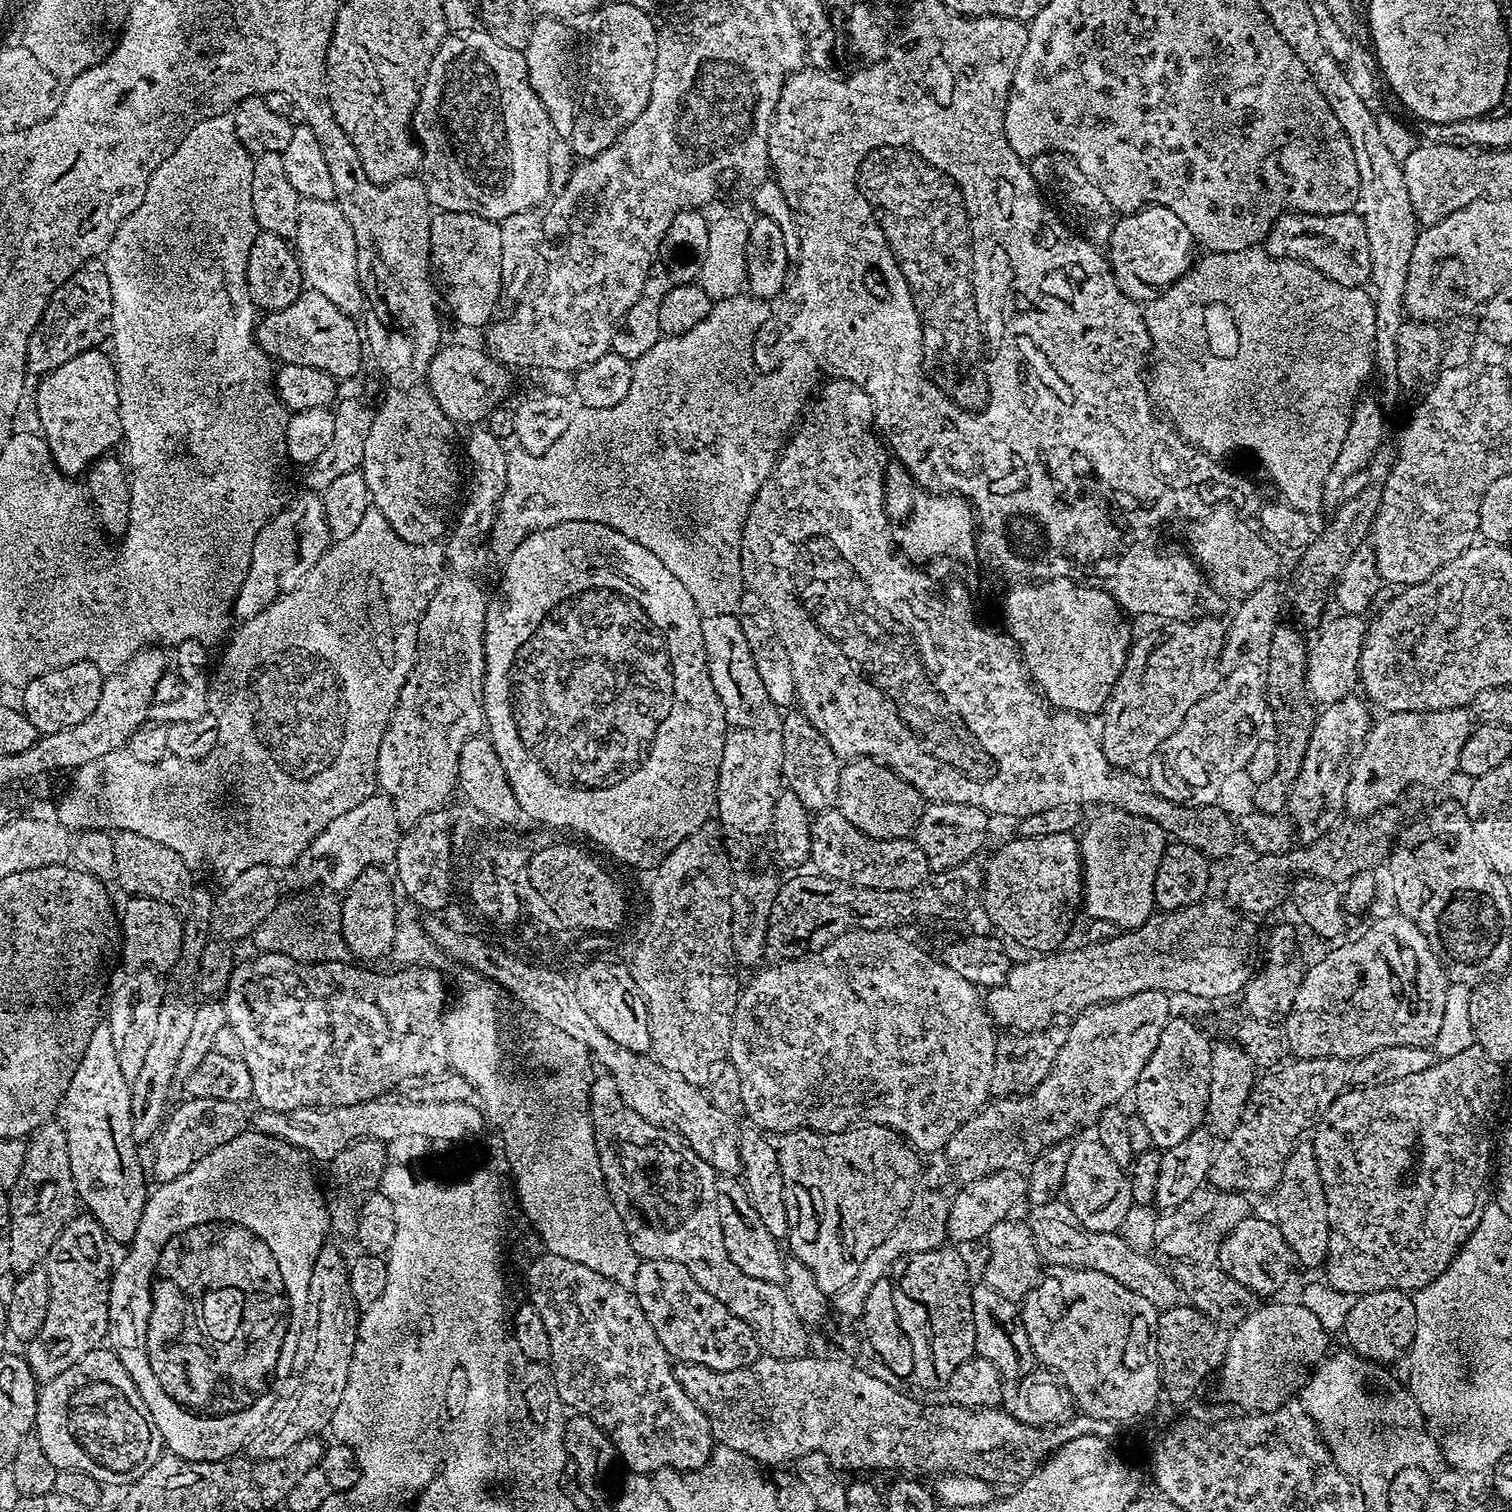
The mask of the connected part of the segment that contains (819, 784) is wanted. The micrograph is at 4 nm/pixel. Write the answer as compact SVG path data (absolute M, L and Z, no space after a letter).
M792 710L784 716L784 771L787 787L798 794L809 813L819 814L837 807L840 798L841 757L830 746L818 726L803 711Z

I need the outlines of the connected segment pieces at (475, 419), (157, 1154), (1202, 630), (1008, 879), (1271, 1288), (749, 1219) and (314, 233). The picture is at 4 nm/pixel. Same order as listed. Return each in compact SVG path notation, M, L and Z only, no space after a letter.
M445 343L434 354L428 367L428 389L453 424L476 426L495 410L496 404L507 398L508 391L512 388L511 375L513 373L488 355L483 347L471 348L468 344Z
M203 1094L193 1095L193 1100L180 1104L167 1113L158 1135L156 1149L152 1152L150 1176L157 1185L168 1184L174 1178L186 1174L202 1158L206 1158L215 1148L221 1148L235 1136L241 1136L249 1127L245 1105L239 1100L223 1100Z
M1219 617L1169 621L1162 625L1164 627L1141 639L1139 637L1133 643L1124 670L1115 684L1115 690L1105 705L1102 716L1104 724L1098 736L1100 748L1112 767L1147 763L1162 742L1178 730L1190 708L1202 697L1221 687L1222 675L1220 676L1218 662L1224 646L1226 647L1228 631L1227 625L1224 626L1222 621Z
M1058 833L1050 834L1046 837L1026 837L1013 838L1009 844L1004 844L996 853L992 856L992 861L986 864L986 871L984 873L984 895L982 897L983 911L988 911L988 916L994 923L1000 924L1000 928L1005 932L1003 935L1007 937L1009 941L1017 940L1024 948L1029 948L1029 953L1032 954L1051 954L1061 947L1060 944L1068 936L1068 931L1072 928L1072 923L1076 920L1076 911L1081 911L1082 901L1085 894L1084 886L1084 865L1080 859L1080 842L1079 839L1073 833Z
M1256 1214L1247 1215L1224 1240L1218 1259L1220 1267L1226 1270L1226 1274L1230 1274L1230 1278L1242 1282L1242 1286L1260 1298L1272 1298L1275 1297L1272 1296L1275 1292L1282 1291L1292 1276L1292 1264L1294 1265L1292 1251L1286 1238L1282 1238L1279 1224L1268 1220L1263 1220Z
M724 1178L716 1185L718 1190L718 1222L722 1226L722 1242L726 1242L726 1254L730 1254L730 1262L738 1266L750 1278L758 1278L762 1282L783 1285L785 1283L786 1256L780 1253L781 1241L775 1240L766 1230L762 1218L758 1218L758 1210L754 1210L748 1190L736 1178Z
M301 199L294 247L300 257L307 287L311 291L326 294L326 298L330 298L330 302L334 302L338 310L349 314L356 314L360 307L365 307L366 297L358 275L354 226L350 226L346 214L335 199Z

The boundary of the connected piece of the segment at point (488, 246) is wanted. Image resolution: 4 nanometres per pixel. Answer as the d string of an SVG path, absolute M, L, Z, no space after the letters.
M437 211L432 217L432 267L439 283L444 283L444 296L453 318L464 328L483 329L497 315L502 286L501 237L497 221L472 212Z

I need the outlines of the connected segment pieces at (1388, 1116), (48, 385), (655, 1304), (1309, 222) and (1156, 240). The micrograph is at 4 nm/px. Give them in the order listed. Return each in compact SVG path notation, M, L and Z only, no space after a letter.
M1469 1046L1461 1050L1460 1053L1454 1054L1452 1057L1443 1057L1437 1059L1434 1066L1430 1066L1430 1070L1421 1070L1418 1074L1409 1074L1407 1078L1398 1078L1394 1082L1389 1084L1372 1084L1371 1086L1364 1086L1368 1088L1357 1088L1352 1086L1347 1091L1337 1098L1333 1104L1323 1112L1323 1115L1319 1117L1318 1123L1315 1125L1314 1133L1316 1132L1316 1142L1314 1144L1314 1155L1318 1166L1320 1167L1320 1173L1322 1174L1322 1182L1324 1183L1324 1192L1328 1196L1329 1209L1334 1210L1334 1219L1331 1221L1332 1237L1328 1243L1328 1259L1326 1261L1326 1269L1328 1268L1327 1283L1332 1285L1339 1291L1344 1291L1346 1294L1352 1297L1365 1296L1371 1292L1377 1292L1378 1290L1390 1290L1391 1288L1399 1288L1401 1290L1419 1290L1425 1288L1426 1285L1434 1283L1441 1274L1443 1274L1450 1265L1452 1260L1460 1253L1461 1248L1464 1247L1464 1243L1467 1242L1473 1234L1476 1233L1476 1227L1480 1225L1480 1220L1483 1218L1484 1213L1488 1211L1490 1207L1490 1201L1494 1196L1494 1176L1492 1180L1492 1151L1495 1150L1496 1144L1498 1148L1498 1132L1496 1136L1496 1123L1500 1120L1500 1107L1504 1104L1504 1072L1502 1069L1501 1061L1490 1058L1490 1054L1486 1050L1479 1046Z
M91 348L88 352L80 352L74 358L70 358L70 362L66 362L62 366L55 368L52 372L47 373L47 375L45 375L37 384L40 384L36 388L36 412L40 415L41 428L39 428L39 431L48 442L48 449L52 451L52 460L56 463L57 468L59 468L64 475L71 476L73 478L79 477L81 473L83 473L85 469L91 465L93 460L96 460L98 457L105 454L111 453L113 451L112 444L118 443L119 440L121 443L122 413L120 411L120 386L116 379L116 365L113 357L109 355L109 353L107 356L107 354L104 353L104 350L101 350L100 348Z
M644 1260L636 1275L634 1291L636 1301L642 1306L650 1326L654 1326L654 1334L658 1334L658 1342L662 1342L673 1361L701 1364L710 1370L725 1372L750 1366L762 1355L756 1331L742 1322L742 1318L738 1318L729 1308L722 1306L722 1302L718 1302L714 1294L702 1290L700 1281L693 1276L687 1264L679 1264L673 1260Z
M1349 210L1318 215L1317 212L1294 212L1280 216L1262 241L1271 256L1303 260L1342 286L1358 288L1371 278L1370 243L1364 218L1359 211Z
M1146 204L1136 212L1121 215L1115 221L1113 232L1106 245L1106 255L1108 263L1112 265L1114 278L1122 291L1131 300L1147 302L1188 273L1188 269L1194 263L1192 244L1194 245L1194 237L1191 230L1182 222L1182 218L1178 218L1178 214L1174 214L1174 210L1161 204Z

